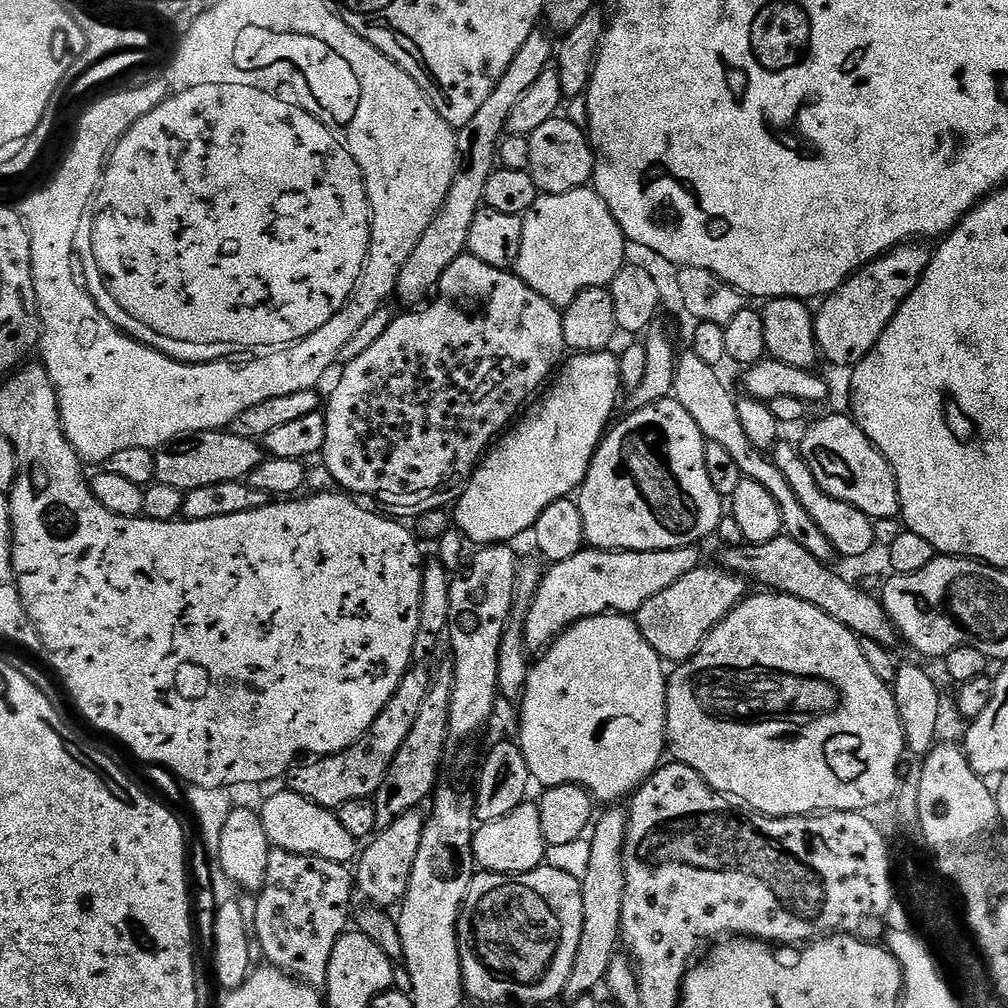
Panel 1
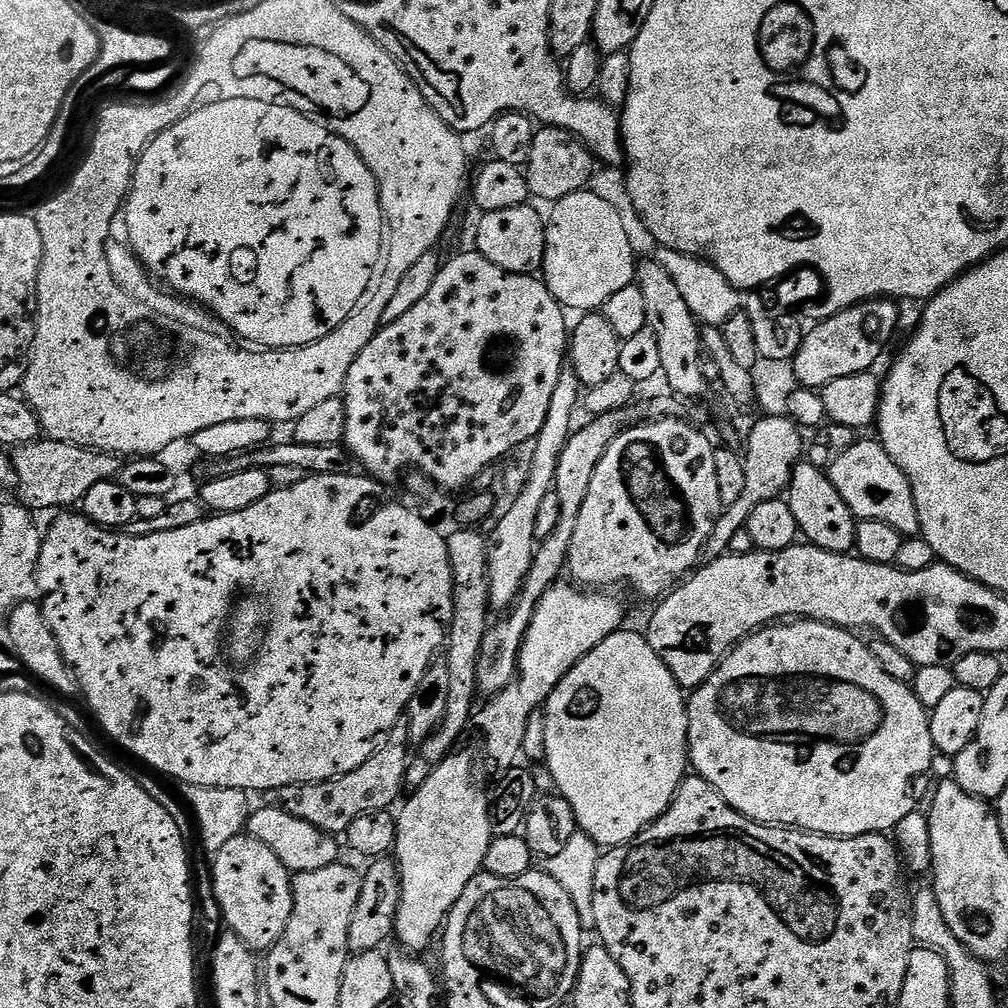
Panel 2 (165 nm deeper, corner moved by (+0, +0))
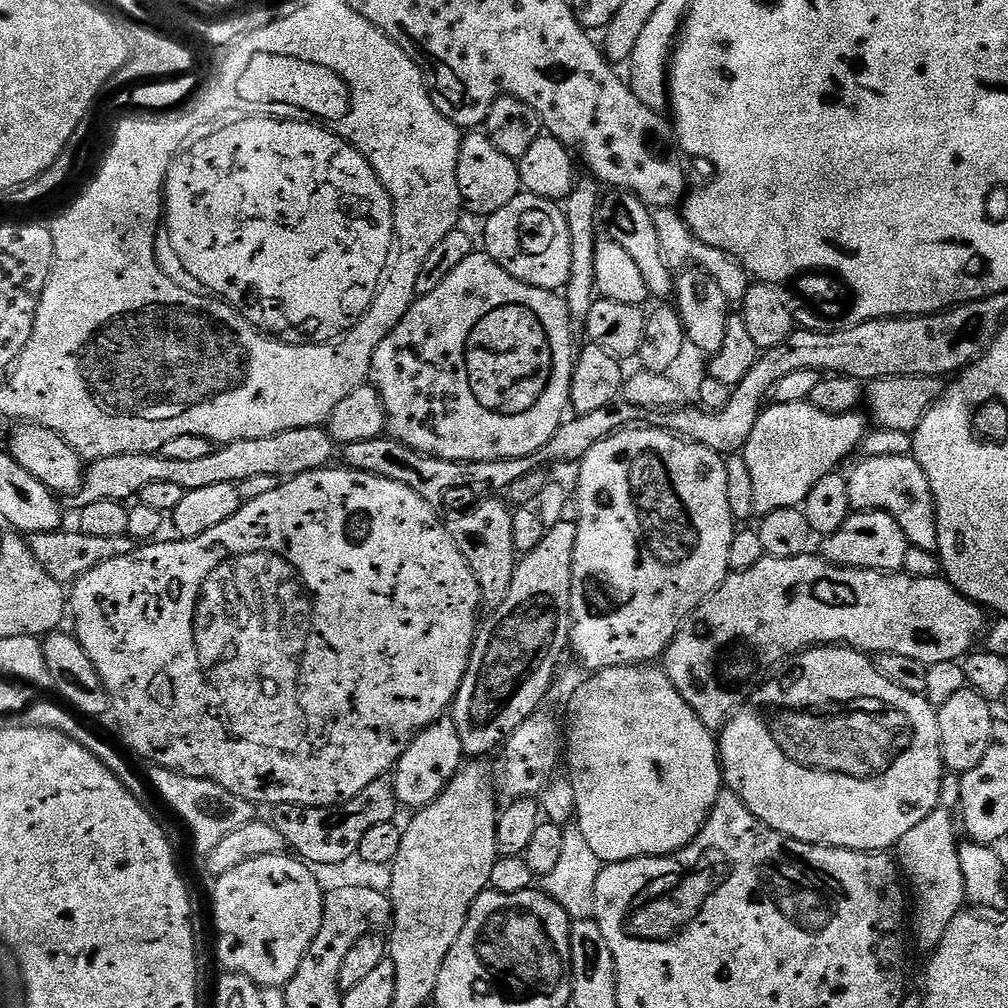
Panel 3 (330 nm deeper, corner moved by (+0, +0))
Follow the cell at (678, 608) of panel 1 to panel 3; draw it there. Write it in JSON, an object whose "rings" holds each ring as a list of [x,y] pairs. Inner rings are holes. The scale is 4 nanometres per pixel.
{"rings":[[[805,554],[803,556],[795,556],[794,558],[774,558],[773,556],[764,556],[764,558],[757,562],[756,565],[750,566],[749,569],[742,569],[740,571],[729,571],[728,577],[720,583],[718,590],[714,590],[714,594],[710,594],[707,600],[696,609],[694,616],[695,619],[700,619],[701,628],[688,628],[689,626],[681,627],[679,632],[674,634],[674,638],[668,643],[668,649],[664,651],[662,657],[662,671],[670,678],[670,682],[678,690],[678,694],[682,694],[682,698],[686,698],[686,702],[690,706],[690,710],[694,710],[694,714],[698,714],[698,718],[704,725],[710,730],[719,730],[724,727],[724,723],[732,717],[732,713],[740,707],[741,704],[745,703],[746,691],[744,687],[759,674],[763,668],[768,668],[771,664],[780,664],[784,659],[787,661],[789,658],[795,657],[801,652],[805,652],[807,648],[815,648],[817,646],[847,646],[854,648],[858,652],[865,654],[875,654],[878,652],[889,652],[890,654],[903,654],[906,658],[918,658],[918,662],[923,664],[931,665],[936,663],[950,663],[952,661],[959,661],[961,658],[968,655],[969,652],[973,651],[974,645],[972,644],[981,639],[982,633],[986,628],[986,620],[984,624],[984,616],[986,616],[985,609],[981,608],[980,605],[975,604],[974,601],[965,598],[961,592],[958,591],[952,584],[948,583],[947,579],[941,578],[940,576],[931,576],[930,578],[914,578],[913,576],[905,576],[903,574],[889,574],[887,572],[871,572],[869,568],[840,568],[836,564],[830,564],[827,560],[821,558],[819,555],[812,556],[813,554]]]}

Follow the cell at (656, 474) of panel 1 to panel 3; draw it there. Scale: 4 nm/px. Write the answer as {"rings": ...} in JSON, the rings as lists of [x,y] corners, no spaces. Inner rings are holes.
{"rings":[[[629,426],[621,431],[615,432],[612,436],[607,436],[602,442],[595,444],[589,450],[584,459],[579,461],[578,469],[580,473],[576,476],[576,492],[574,488],[574,503],[576,506],[576,525],[578,526],[578,538],[574,542],[574,566],[572,567],[572,618],[568,630],[568,638],[570,641],[570,652],[573,652],[582,663],[588,667],[588,670],[599,670],[602,668],[613,668],[614,666],[624,666],[626,664],[647,665],[649,662],[656,662],[664,655],[664,651],[668,649],[668,643],[674,638],[674,634],[679,632],[685,623],[684,615],[695,613],[696,609],[707,600],[710,594],[714,594],[714,590],[718,590],[718,586],[724,579],[728,577],[730,567],[728,559],[730,558],[730,544],[733,542],[738,528],[734,523],[730,514],[730,502],[726,499],[726,466],[724,465],[725,457],[719,452],[710,450],[701,444],[693,444],[690,440],[681,440],[679,436],[655,426],[649,428],[640,428],[641,426]]]}

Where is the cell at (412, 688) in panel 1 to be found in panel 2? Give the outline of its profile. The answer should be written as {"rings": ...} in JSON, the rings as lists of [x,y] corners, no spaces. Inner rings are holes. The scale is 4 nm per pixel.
{"rings":[[[401,722],[394,726],[380,749],[370,758],[366,758],[362,766],[358,766],[358,770],[350,770],[350,774],[326,782],[291,784],[279,789],[279,807],[294,814],[294,818],[302,818],[302,822],[310,822],[310,826],[318,826],[318,830],[333,834],[347,833],[354,818],[362,818],[362,814],[371,812],[389,811],[393,807],[391,804],[395,805],[401,799],[400,791],[405,791],[404,779],[410,763],[408,748],[410,749],[408,725]]]}

